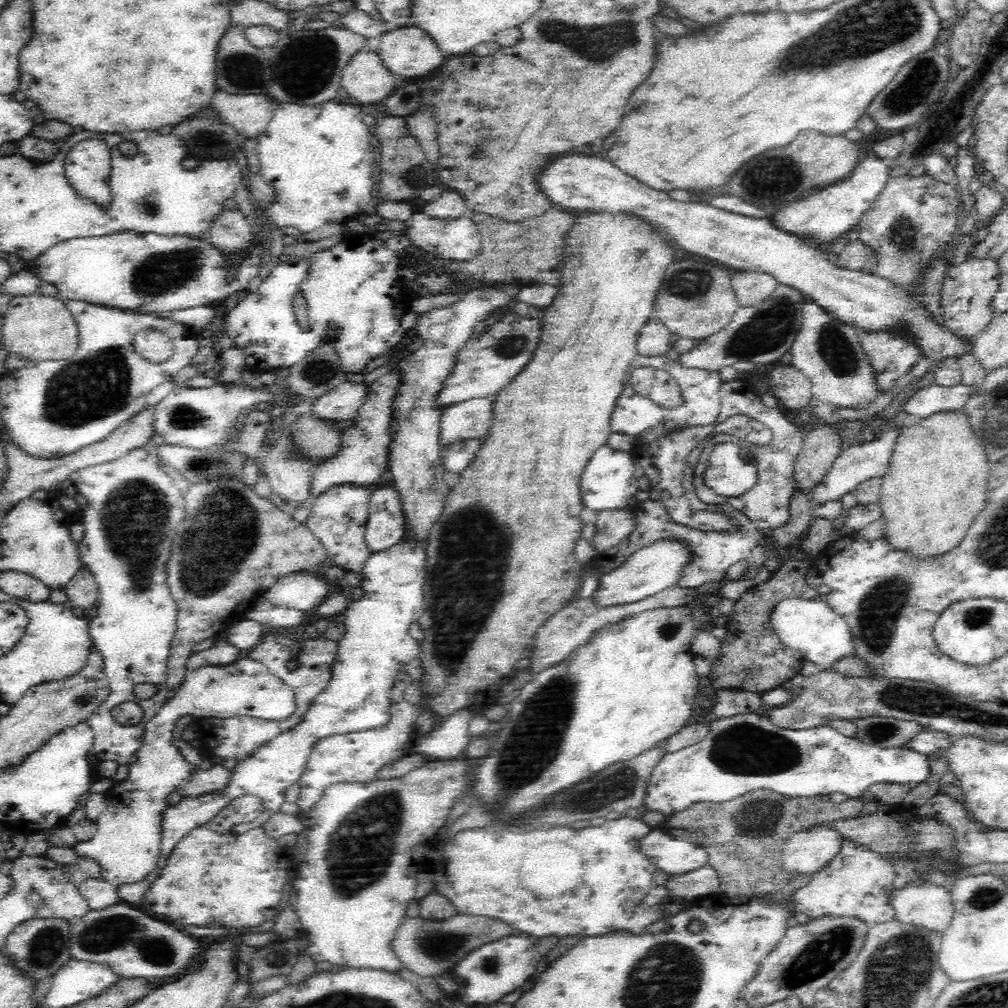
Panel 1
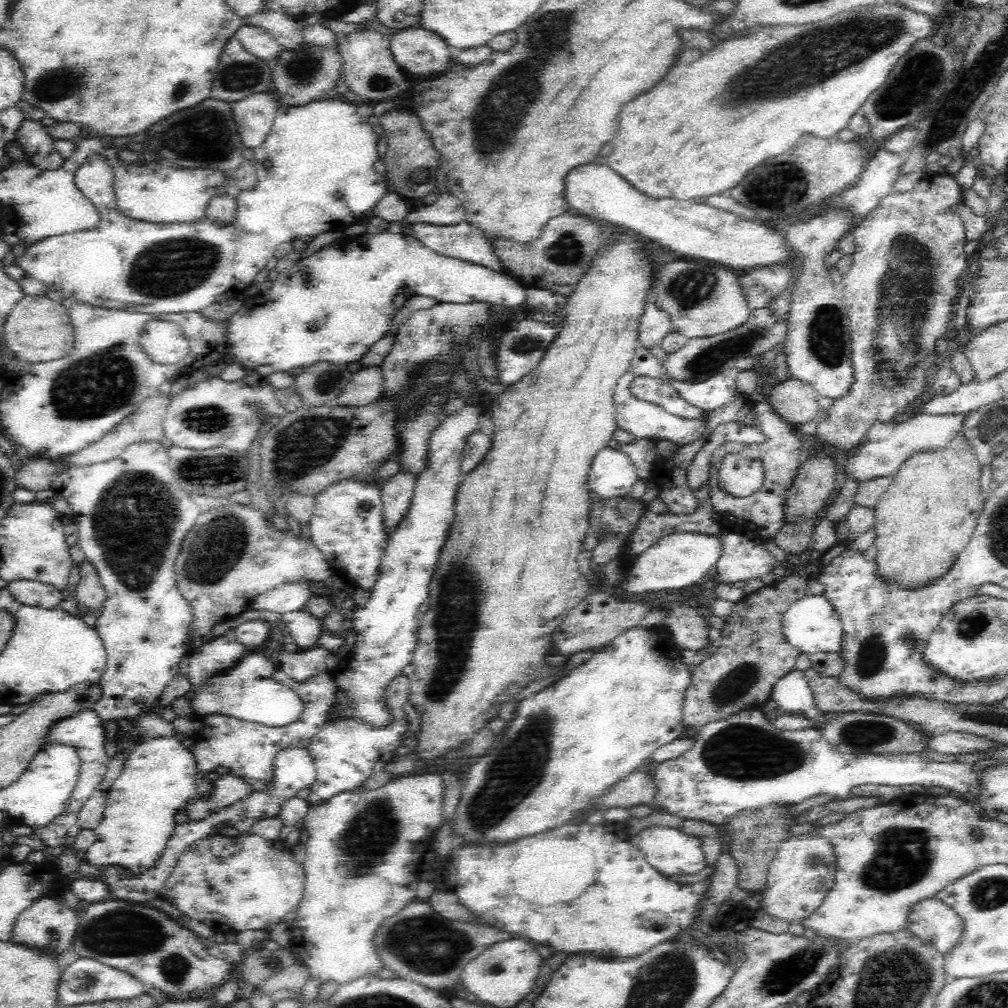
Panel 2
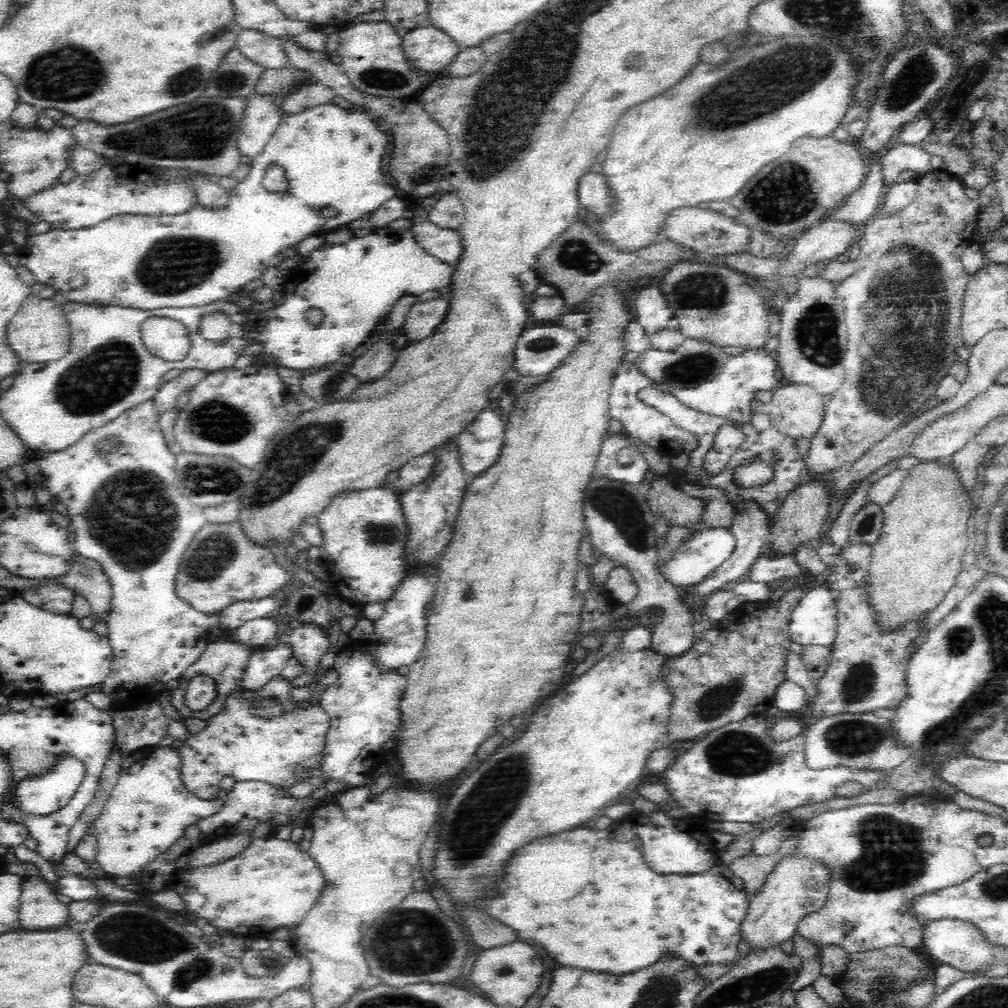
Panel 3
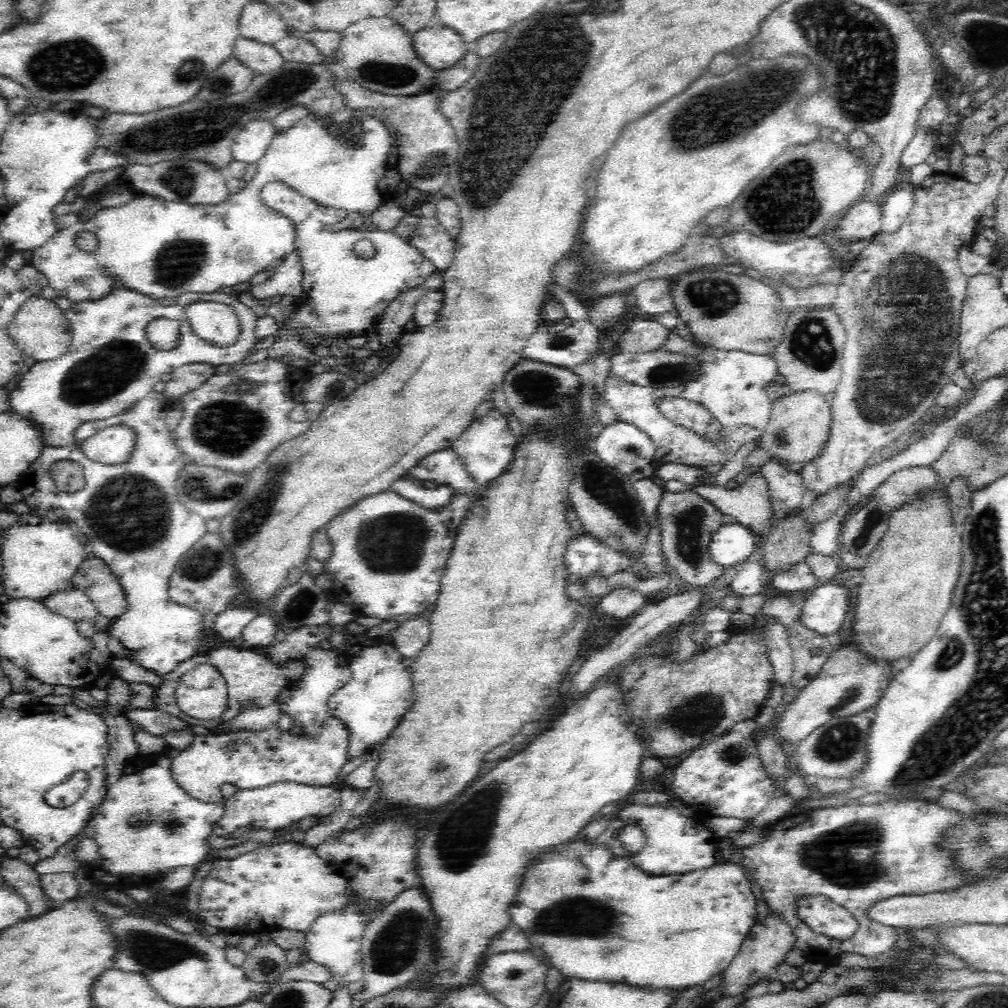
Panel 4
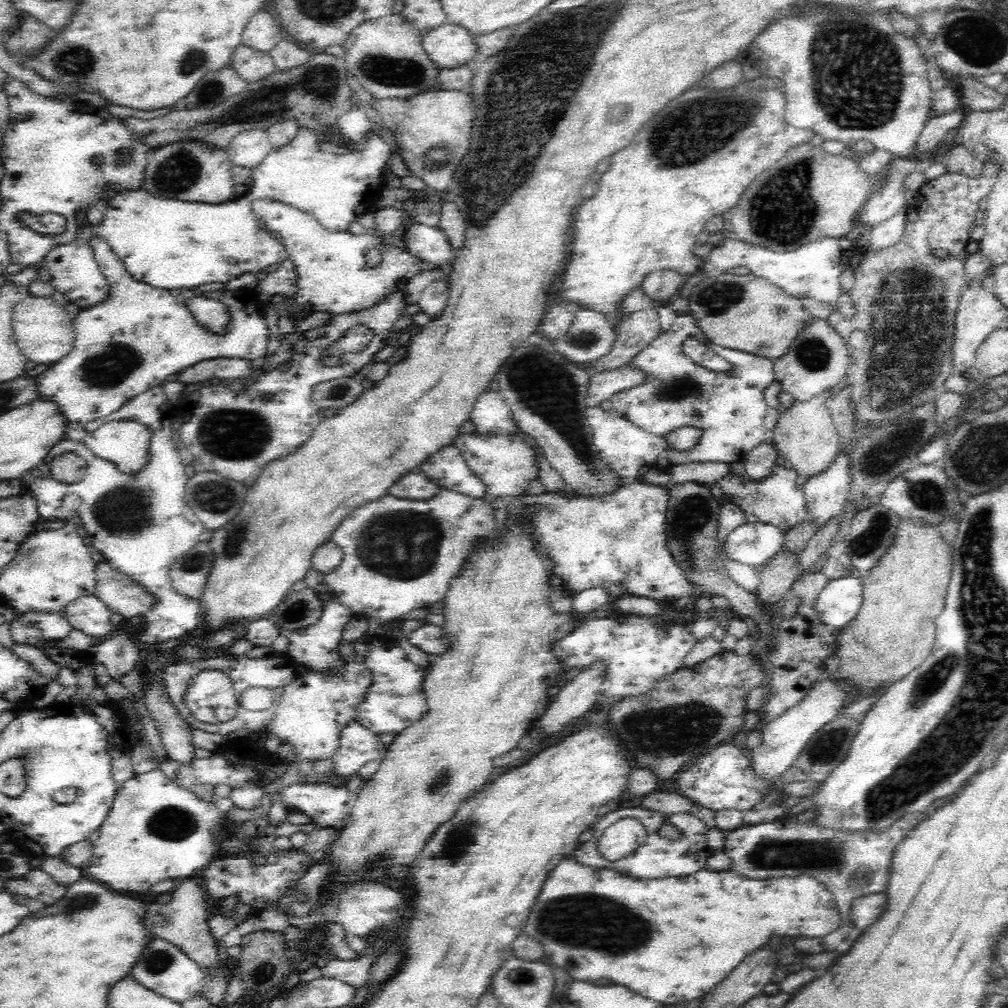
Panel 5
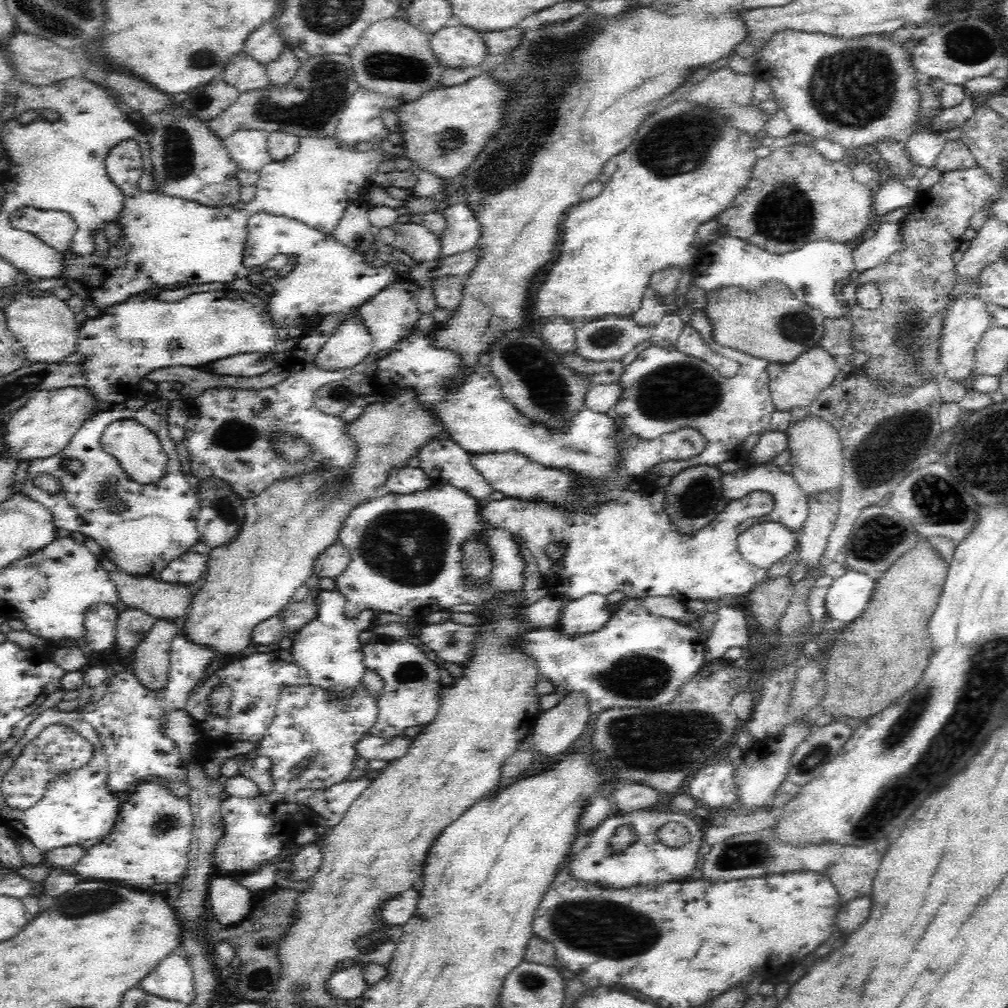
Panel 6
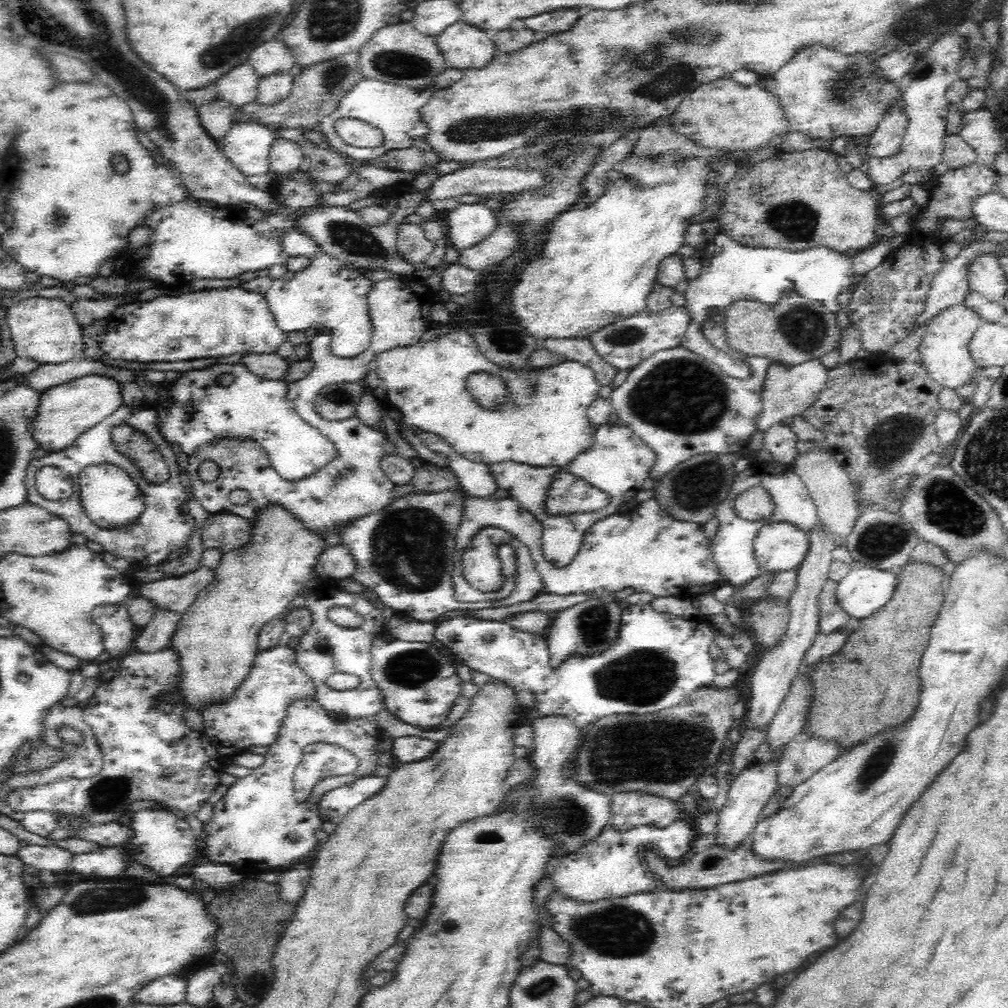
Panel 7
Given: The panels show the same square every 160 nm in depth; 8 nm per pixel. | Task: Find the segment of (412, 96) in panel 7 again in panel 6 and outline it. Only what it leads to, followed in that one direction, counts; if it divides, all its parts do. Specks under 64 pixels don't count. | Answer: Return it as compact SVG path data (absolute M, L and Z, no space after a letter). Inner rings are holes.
M359 88L341 114L335 135L342 140L343 146L379 145L389 135L380 114L404 103L401 99L380 97L374 92Z

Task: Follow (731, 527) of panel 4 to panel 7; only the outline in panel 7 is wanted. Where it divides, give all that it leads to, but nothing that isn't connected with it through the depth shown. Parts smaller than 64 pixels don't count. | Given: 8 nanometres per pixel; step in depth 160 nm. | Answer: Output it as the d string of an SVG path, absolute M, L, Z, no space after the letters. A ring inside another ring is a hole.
M766 523L753 540L753 556L762 573L797 570L806 552L807 532L790 523Z

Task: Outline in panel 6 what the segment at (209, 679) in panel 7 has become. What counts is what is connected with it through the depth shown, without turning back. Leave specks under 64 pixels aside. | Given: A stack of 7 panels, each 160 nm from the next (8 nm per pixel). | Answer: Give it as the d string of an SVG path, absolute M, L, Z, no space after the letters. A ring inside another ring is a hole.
M402 388L396 396L390 396L385 402L368 403L354 420L345 421L343 431L356 444L356 454L351 465L344 467L342 472L335 473L330 465L320 464L315 471L303 475L280 477L260 494L244 499L246 514L240 530L228 544L212 548L210 552L208 576L204 586L193 595L190 613L185 616L184 636L211 645L218 651L218 657L226 656L227 661L242 657L240 654L251 642L253 628L279 615L292 602L296 590L313 576L318 556L339 542L339 530L352 509L379 497L392 471L406 468L410 458L418 456L422 447L438 440L438 436L447 431L436 410L420 404L418 398L418 388Z

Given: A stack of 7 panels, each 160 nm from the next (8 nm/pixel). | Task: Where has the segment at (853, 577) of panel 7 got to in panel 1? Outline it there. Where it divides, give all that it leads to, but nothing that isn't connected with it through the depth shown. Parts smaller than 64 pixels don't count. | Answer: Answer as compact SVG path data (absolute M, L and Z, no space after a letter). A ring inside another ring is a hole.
M784 599L777 603L770 614L770 624L789 650L798 651L801 657L810 659L823 671L833 670L836 663L855 652L850 625L833 612L826 601Z

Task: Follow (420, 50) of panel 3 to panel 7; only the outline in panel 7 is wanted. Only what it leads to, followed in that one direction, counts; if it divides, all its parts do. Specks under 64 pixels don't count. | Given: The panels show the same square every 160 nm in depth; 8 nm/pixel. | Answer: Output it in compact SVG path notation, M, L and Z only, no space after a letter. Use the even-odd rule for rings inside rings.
M455 22L436 36L446 69L484 68L497 55L492 34L468 23Z

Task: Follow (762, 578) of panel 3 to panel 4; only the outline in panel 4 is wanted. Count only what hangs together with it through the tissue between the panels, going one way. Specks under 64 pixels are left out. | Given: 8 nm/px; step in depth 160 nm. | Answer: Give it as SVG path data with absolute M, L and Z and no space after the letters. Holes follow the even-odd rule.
M804 562L794 564L792 568L780 570L766 579L772 580L772 585L783 594L797 591L810 591L817 586L818 578L812 573L810 566Z

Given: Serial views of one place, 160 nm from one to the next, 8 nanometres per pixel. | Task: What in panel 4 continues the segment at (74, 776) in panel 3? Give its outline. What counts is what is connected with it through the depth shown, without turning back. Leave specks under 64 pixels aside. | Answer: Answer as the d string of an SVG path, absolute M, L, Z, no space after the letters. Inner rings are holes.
M74 771L63 783L50 787L44 794L44 802L52 808L72 806L87 790L89 776L86 771Z

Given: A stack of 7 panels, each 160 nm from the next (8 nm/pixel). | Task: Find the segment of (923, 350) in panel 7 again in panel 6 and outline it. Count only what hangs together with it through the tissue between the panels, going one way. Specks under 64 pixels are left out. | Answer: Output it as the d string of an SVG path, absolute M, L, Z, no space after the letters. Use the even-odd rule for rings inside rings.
M973 289L956 298L948 310L944 320L942 347L940 348L940 364L943 374L955 381L964 382L972 374L975 365L976 346L982 341L982 336L990 328L996 327L994 315L988 310L988 304L973 294Z

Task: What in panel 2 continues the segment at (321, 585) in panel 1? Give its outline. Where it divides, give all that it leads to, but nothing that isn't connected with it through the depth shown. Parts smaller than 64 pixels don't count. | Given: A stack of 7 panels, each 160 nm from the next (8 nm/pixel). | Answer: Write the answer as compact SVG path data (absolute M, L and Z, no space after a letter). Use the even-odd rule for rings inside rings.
M296 580L296 582L279 584L255 596L253 601L254 610L271 611L278 614L284 612L303 611L311 602L314 595L314 588L306 580Z

